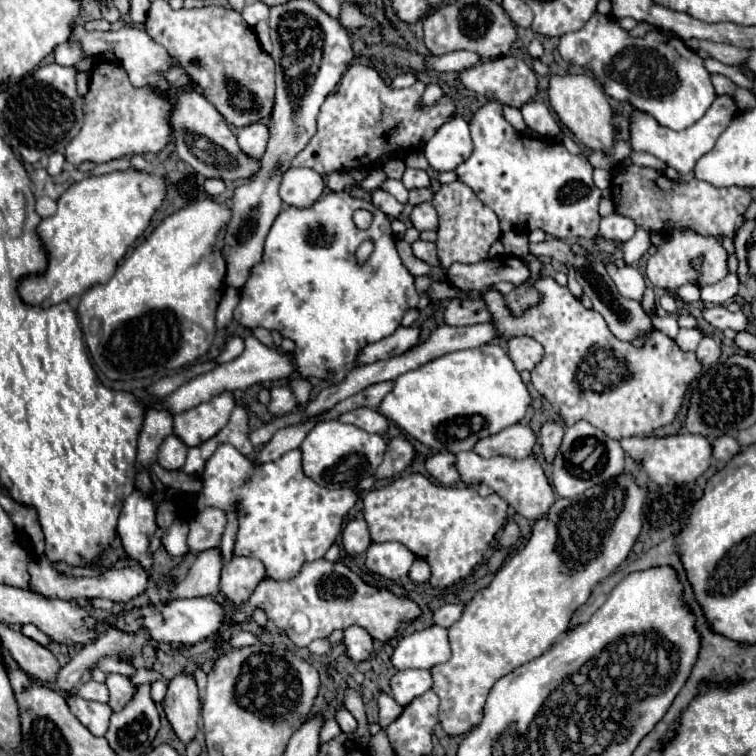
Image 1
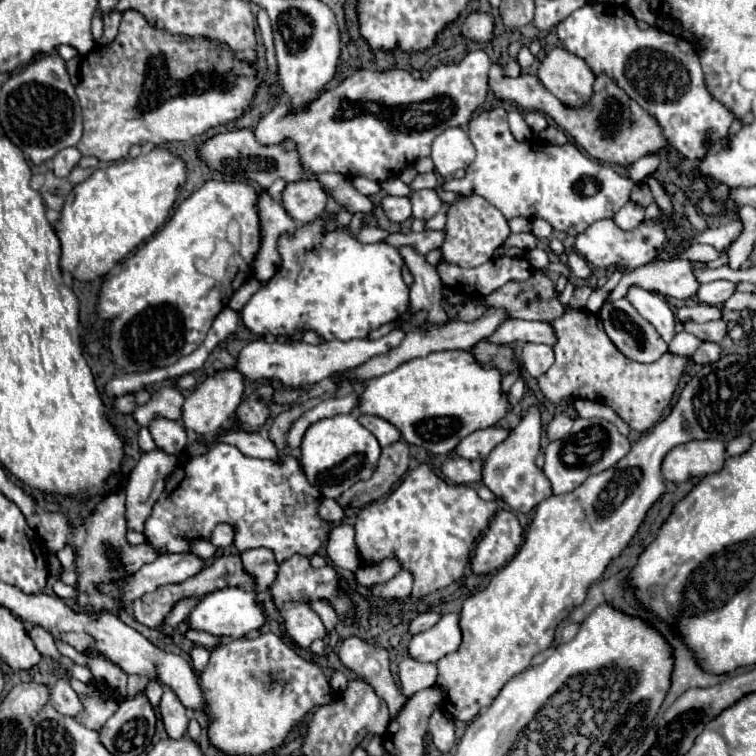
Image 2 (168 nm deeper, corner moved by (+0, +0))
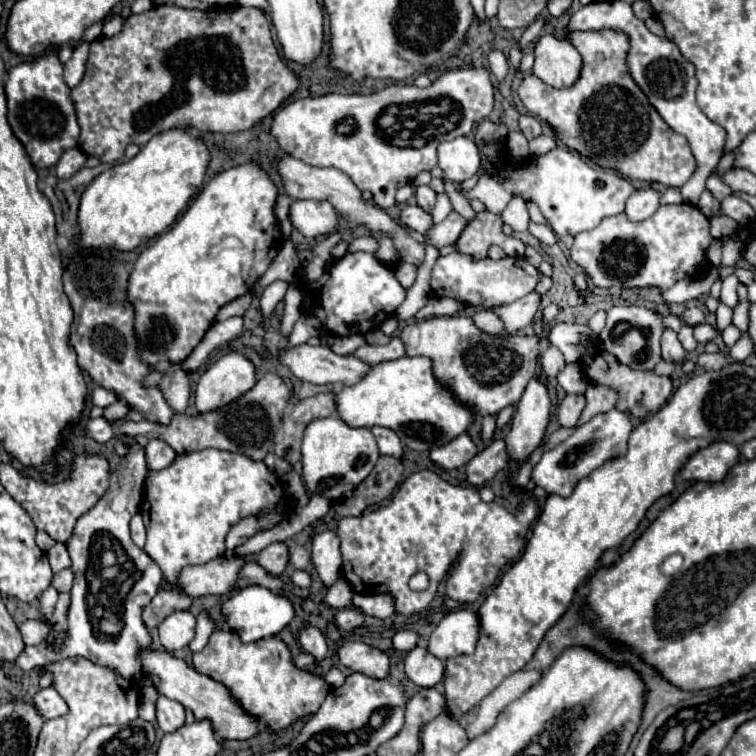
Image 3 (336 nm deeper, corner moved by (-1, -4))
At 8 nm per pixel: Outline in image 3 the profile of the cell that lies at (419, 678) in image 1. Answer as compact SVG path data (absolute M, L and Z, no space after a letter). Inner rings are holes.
M418 644L414 650L408 652L404 660L404 672L406 672L406 678L412 680L416 686L432 688L438 682L442 682L444 664L442 660L428 654L424 644Z

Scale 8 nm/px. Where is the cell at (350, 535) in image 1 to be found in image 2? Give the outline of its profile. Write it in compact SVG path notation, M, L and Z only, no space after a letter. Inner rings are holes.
M347 524L335 526L329 532L329 538L325 544L325 556L331 560L333 566L349 570L349 572L355 572L361 566L353 538L355 538L353 526L347 526Z

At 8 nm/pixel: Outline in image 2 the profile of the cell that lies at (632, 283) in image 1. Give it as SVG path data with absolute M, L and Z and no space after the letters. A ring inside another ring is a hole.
M633 286L627 292L627 300L637 308L637 312L645 320L649 320L655 326L655 330L661 334L665 342L671 342L671 338L675 336L675 314L659 294Z

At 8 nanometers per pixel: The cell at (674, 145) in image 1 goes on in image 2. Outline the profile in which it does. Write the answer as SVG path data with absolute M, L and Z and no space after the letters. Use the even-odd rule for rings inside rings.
M651 154L649 158L637 160L637 162L631 164L627 170L629 170L629 176L631 176L635 182L641 182L645 176L649 176L653 170L657 170L659 164L661 164L661 156Z

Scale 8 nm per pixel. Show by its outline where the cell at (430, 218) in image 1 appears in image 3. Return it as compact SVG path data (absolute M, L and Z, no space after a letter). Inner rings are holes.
M418 186L416 188L416 204L420 208L424 208L426 212L432 212L434 210L434 204L436 204L436 194L430 186Z

